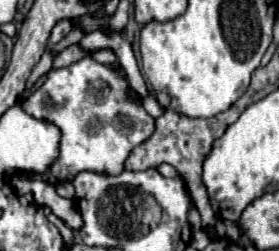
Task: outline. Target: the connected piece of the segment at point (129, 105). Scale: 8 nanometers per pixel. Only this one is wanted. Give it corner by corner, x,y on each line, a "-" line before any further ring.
84,56
80,62
66,68
50,70
44,84
22,102
22,108
38,120
52,120
52,124
62,130
60,160
52,164
52,172
48,172
48,176
34,178
56,184
72,180
84,170
120,174
130,150
154,132
154,118
132,98
132,94
134,90
130,88
122,68
116,70
112,66
104,66
90,56

